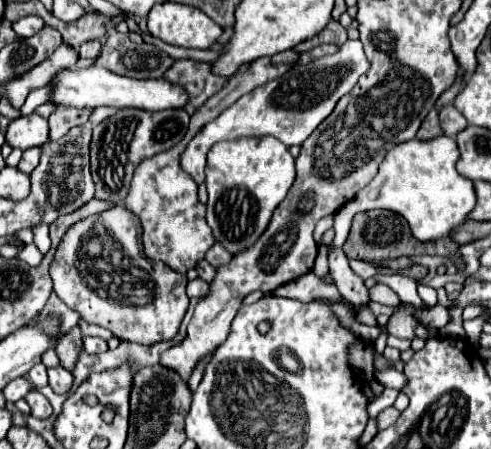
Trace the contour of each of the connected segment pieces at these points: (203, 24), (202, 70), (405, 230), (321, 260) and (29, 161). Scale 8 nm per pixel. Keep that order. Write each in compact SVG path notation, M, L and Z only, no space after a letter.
M171 1L157 3L149 11L147 29L153 37L163 39L165 43L197 49L211 47L223 33L223 29L197 7Z
M179 59L171 65L171 69L165 75L165 79L171 79L173 83L179 83L187 87L187 91L191 91L191 107L185 107L189 115L193 115L199 109L199 105L211 95L215 95L215 91L219 91L219 87L223 87L223 83L227 81L223 77L211 75L209 69L209 63L195 59Z
M375 209L375 211L365 211L365 213L357 213L353 217L351 223L351 231L349 237L343 245L343 251L349 259L361 259L361 261L383 261L383 259L397 259L397 257L413 257L413 255L441 255L441 257L449 257L453 255L457 259L457 243L451 241L449 237L445 239L435 239L435 241L419 241L413 237L409 223L393 213L393 211L385 211L385 209Z
M319 249L319 255L317 255L315 265L313 265L313 273L315 273L317 277L325 277L325 275L329 273L327 257L329 257L329 249Z
M31 147L31 149L23 151L23 157L21 157L21 161L19 161L19 169L21 169L23 173L31 175L31 171L37 167L39 157L41 157L41 151L39 151L39 149L41 149L41 147Z

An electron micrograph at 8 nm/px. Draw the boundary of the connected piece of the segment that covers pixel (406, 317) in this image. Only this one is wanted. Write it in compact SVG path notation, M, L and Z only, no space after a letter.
M407 305L405 309L397 311L391 319L389 319L389 335L395 335L399 339L413 339L415 337L415 319L413 319L413 307Z

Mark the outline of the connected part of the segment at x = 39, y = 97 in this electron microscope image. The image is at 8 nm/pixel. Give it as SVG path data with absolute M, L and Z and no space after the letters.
M45 85L45 87L41 87L41 89L33 91L33 93L27 97L27 101L25 101L25 105L23 105L21 113L23 113L23 115L29 115L29 113L33 113L39 105L47 103L47 95L51 95L51 93L47 93L47 91L51 91L51 89L53 89L51 85Z

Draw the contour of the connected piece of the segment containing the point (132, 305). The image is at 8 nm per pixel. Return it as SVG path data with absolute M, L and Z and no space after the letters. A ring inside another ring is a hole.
M123 205L79 221L69 229L55 253L51 279L55 293L69 307L77 309L87 323L101 325L119 339L151 345L177 335L189 307L189 297L185 293L185 275L171 271L163 263L151 263L143 255L141 233L139 219L125 211ZM105 239L113 241L109 259L101 255Z

